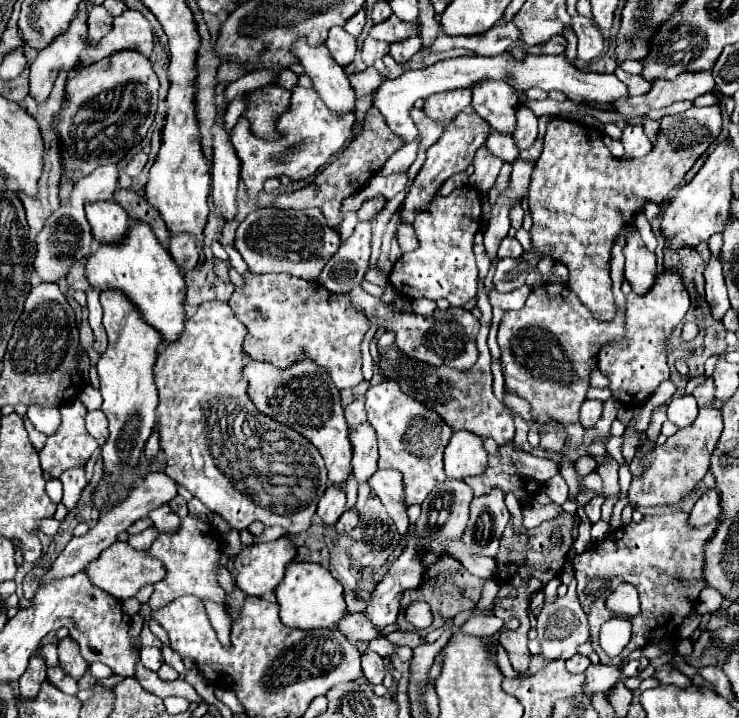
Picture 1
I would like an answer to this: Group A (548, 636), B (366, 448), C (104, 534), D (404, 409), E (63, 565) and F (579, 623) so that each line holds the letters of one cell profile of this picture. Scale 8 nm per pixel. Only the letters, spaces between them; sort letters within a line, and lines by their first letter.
A F
B
C E
D

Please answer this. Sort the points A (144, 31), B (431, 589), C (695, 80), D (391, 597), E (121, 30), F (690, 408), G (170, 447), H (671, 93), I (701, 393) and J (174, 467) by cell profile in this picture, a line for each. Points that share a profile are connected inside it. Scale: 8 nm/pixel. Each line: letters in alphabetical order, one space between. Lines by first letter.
A E
B
C H
D
F
G J
I

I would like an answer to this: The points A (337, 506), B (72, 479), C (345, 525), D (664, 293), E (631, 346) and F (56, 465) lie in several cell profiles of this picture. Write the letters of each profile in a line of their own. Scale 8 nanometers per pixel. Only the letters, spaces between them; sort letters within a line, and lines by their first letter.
A
B
C
D E
F

